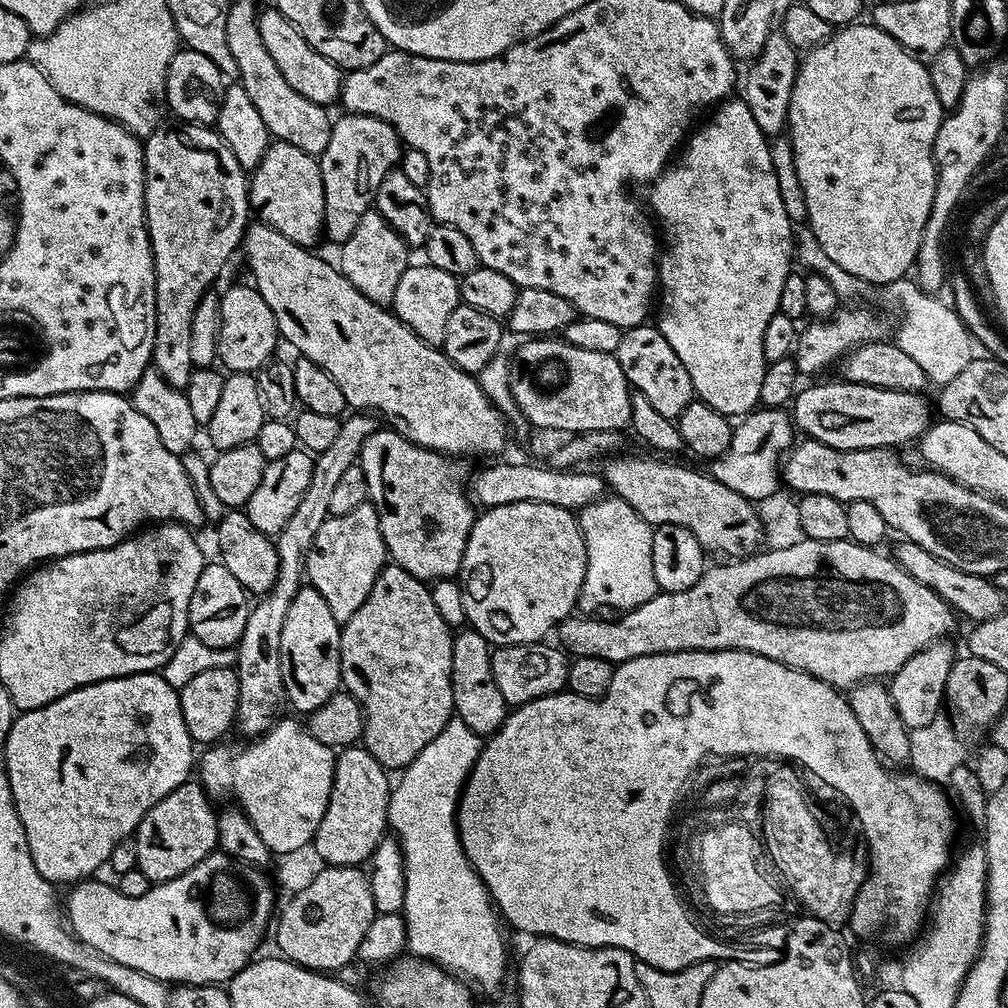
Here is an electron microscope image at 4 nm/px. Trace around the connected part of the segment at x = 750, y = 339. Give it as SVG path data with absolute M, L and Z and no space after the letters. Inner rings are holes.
M744 99L721 100L715 105L712 114L713 116L700 129L697 127L687 137L682 151L675 157L674 162L669 163L668 167L651 181L647 189L648 200L653 208L651 211L662 229L663 243L664 240L668 243L668 249L665 252L663 249L658 260L658 284L662 292L665 292L665 296L661 295L658 300L658 327L666 342L670 342L670 350L674 350L674 354L678 354L679 360L682 361L682 366L686 366L686 374L690 374L692 391L701 402L709 404L726 417L743 418L760 404L762 378L766 367L762 354L762 334L766 334L766 322L770 322L775 312L780 311L778 298L782 295L782 282L786 282L788 273L794 268L794 222L786 214L786 206L782 206L782 194L778 194L778 178L774 178L774 165L770 162L769 137L764 136L762 130L758 130L758 122L754 122Z

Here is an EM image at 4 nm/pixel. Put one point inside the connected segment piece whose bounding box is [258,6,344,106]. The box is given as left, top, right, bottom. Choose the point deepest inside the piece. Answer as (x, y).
(314, 77)

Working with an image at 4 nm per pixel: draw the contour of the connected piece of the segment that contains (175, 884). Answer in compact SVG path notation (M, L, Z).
M217 850L202 858L198 866L186 870L186 874L157 883L146 894L142 894L142 898L126 898L126 894L119 892L111 883L103 884L100 878L89 878L77 883L69 891L73 892L69 894L68 900L66 896L66 920L72 935L81 944L101 952L108 960L122 962L122 966L134 966L134 970L142 970L142 974L150 974L172 986L224 986L257 955L256 947L264 931L267 928L269 931L277 907L277 889L264 872L267 871L257 865L243 864L241 860L235 860Z

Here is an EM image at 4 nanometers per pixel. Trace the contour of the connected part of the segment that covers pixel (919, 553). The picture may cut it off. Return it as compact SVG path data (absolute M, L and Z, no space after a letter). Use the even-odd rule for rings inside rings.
M901 539L899 543L900 549L894 552L896 563L904 567L906 574L918 578L918 582L922 582L922 586L934 590L934 594L941 596L948 603L949 608L955 610L959 615L961 612L968 622L989 620L995 616L1001 616L1006 611L1005 593L1001 592L989 577L966 574L962 570L942 562L942 558L934 558L934 554L930 554L930 550L922 550L922 546L909 540Z

